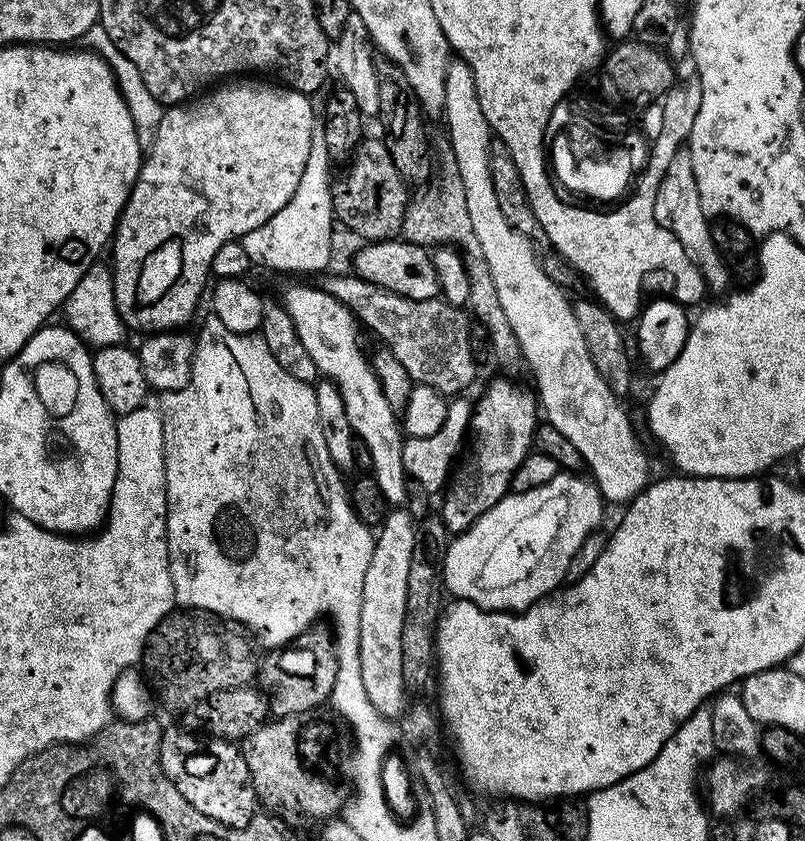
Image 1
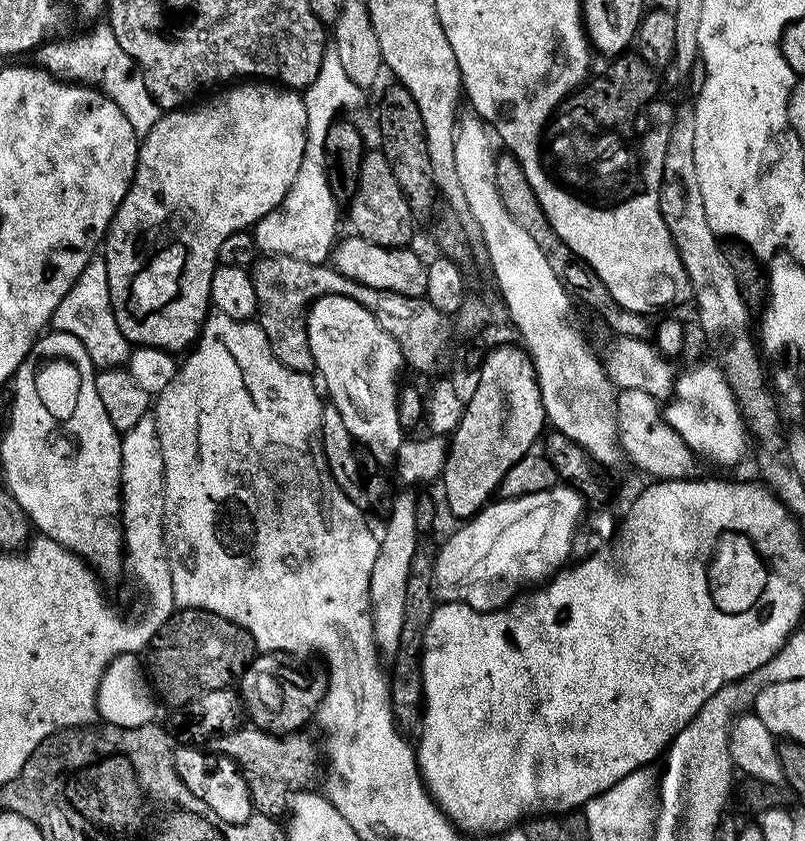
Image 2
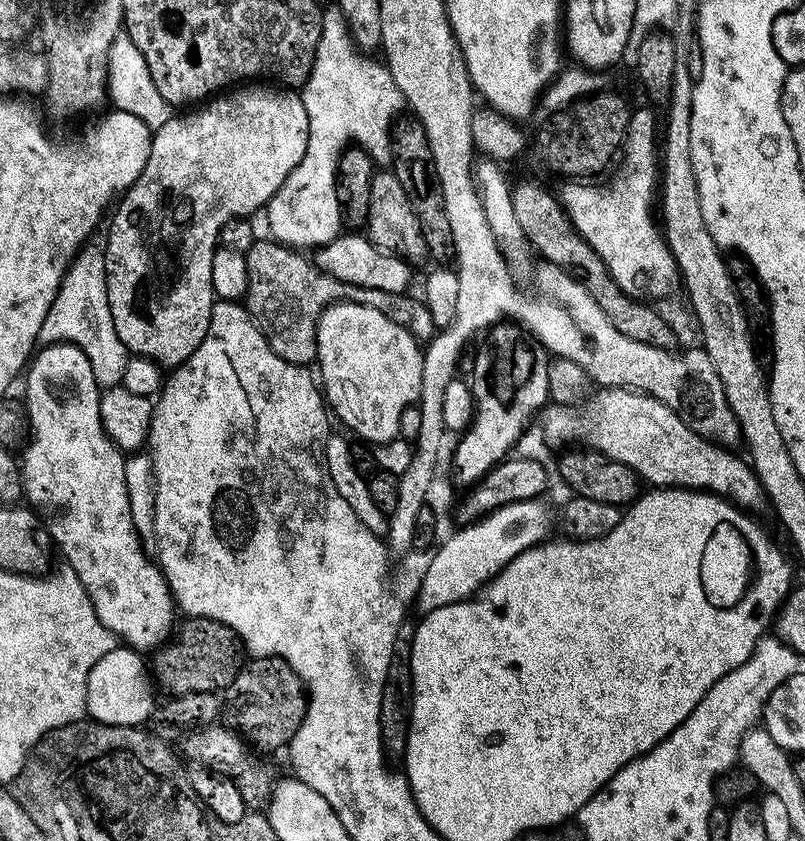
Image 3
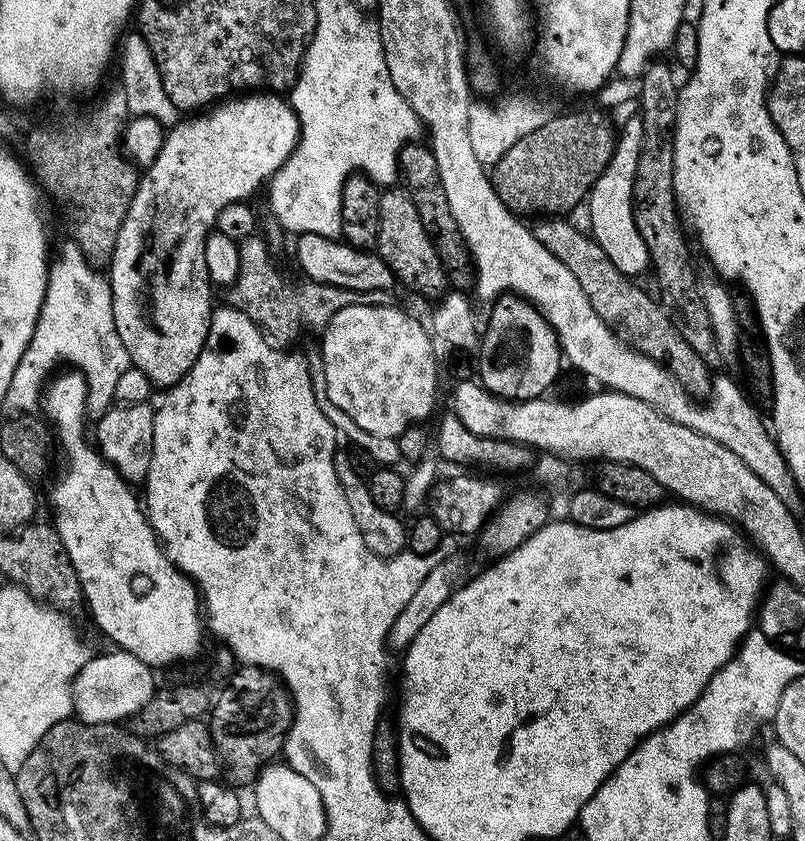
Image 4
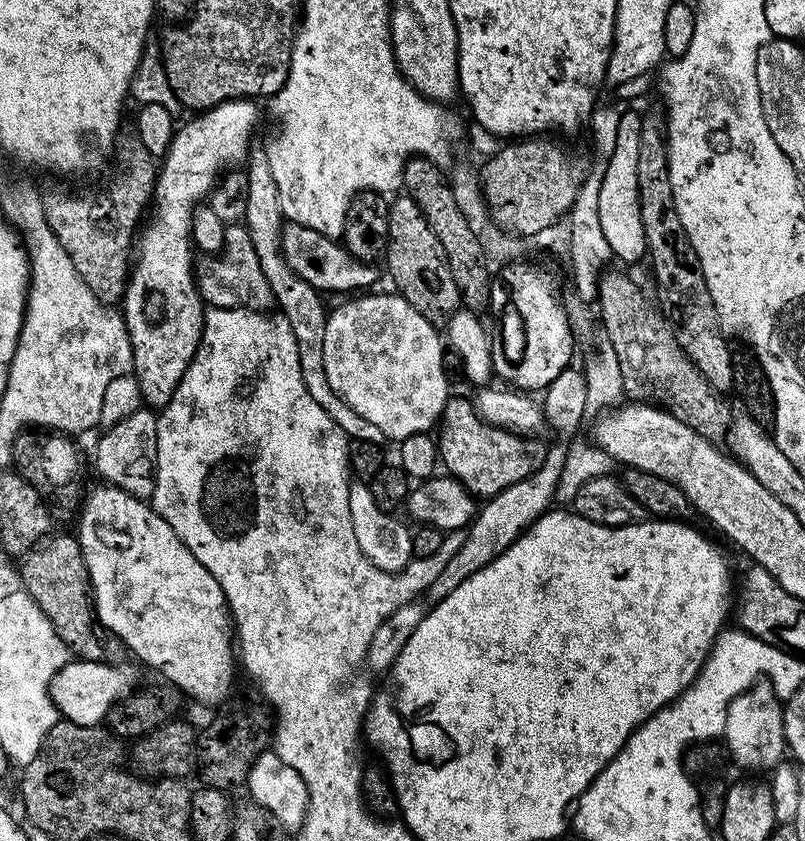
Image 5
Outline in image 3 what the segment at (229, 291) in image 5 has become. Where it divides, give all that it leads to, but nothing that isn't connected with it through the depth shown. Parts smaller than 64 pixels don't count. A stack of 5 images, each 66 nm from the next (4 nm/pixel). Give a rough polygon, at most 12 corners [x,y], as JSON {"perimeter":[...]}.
{"perimeter":[[272,238],[246,253],[246,307],[270,350],[316,360],[334,302],[382,310],[422,342],[432,315],[407,293],[321,271]]}

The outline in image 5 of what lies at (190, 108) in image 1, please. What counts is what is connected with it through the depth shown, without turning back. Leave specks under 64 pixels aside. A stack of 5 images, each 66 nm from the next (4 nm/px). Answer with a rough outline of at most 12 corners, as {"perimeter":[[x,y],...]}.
{"perimeter":[[255,103],[179,125],[139,233],[122,317],[141,401],[165,408],[206,305],[192,218],[247,161]]}

